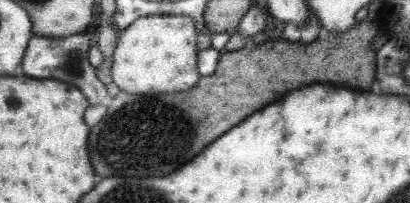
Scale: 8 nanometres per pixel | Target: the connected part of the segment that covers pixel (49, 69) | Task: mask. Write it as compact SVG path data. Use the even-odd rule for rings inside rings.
M84 31L65 38L33 36L27 41L27 48L20 62L23 74L29 78L47 78L76 86L89 105L105 105L109 100L105 85L97 80L95 69L87 61L87 49L90 45L89 33Z

